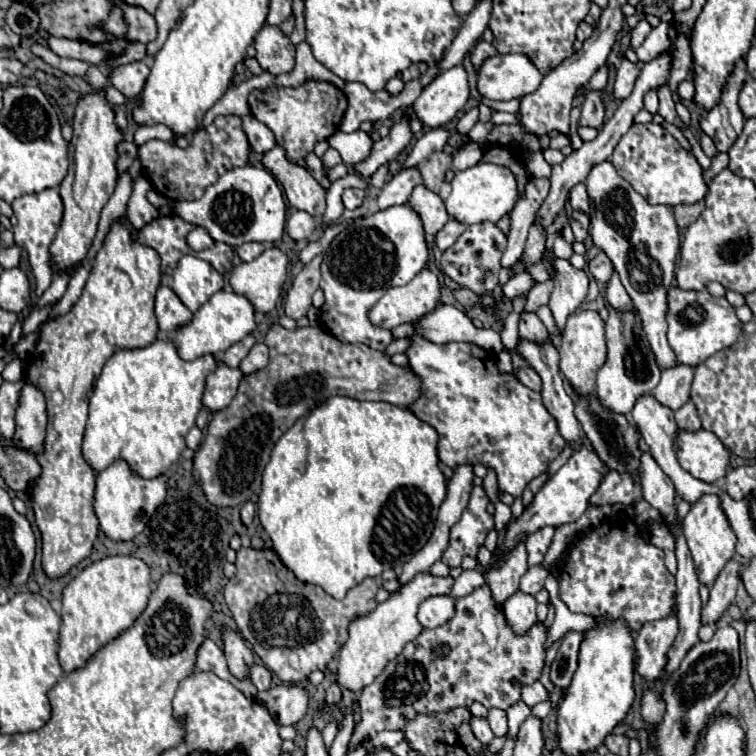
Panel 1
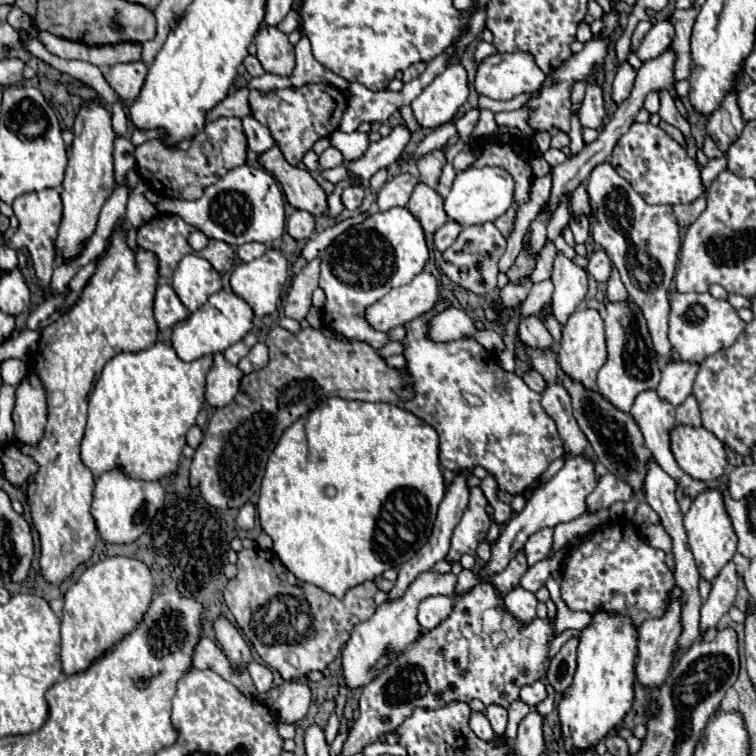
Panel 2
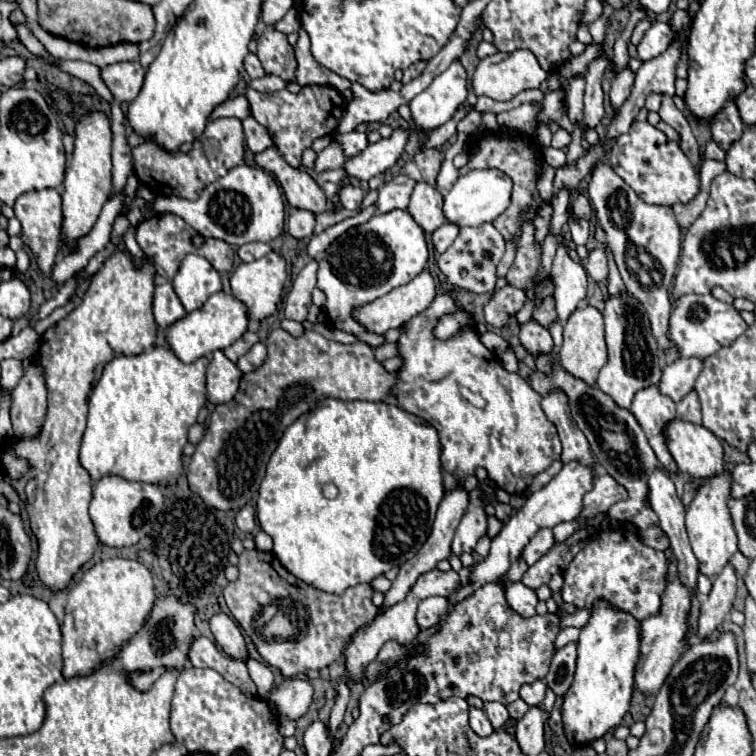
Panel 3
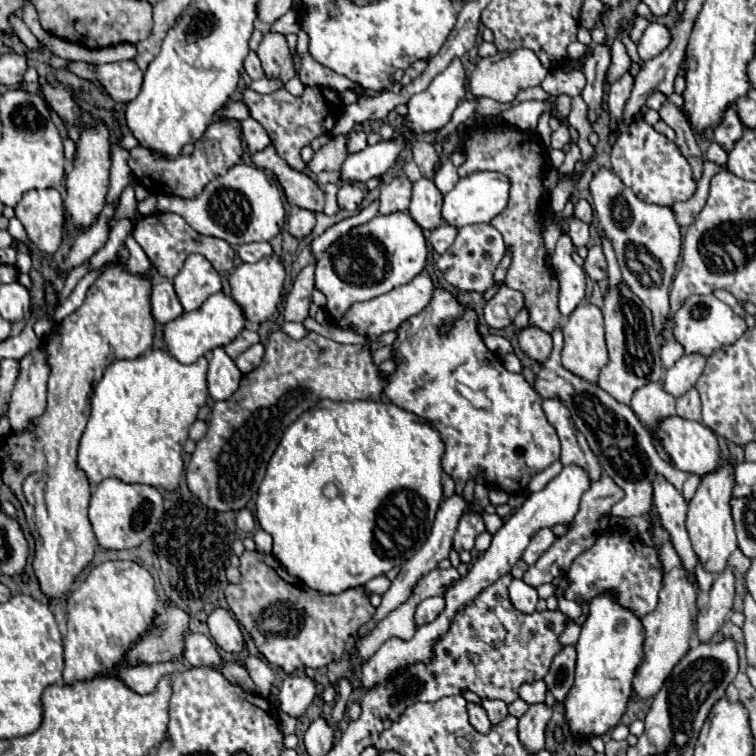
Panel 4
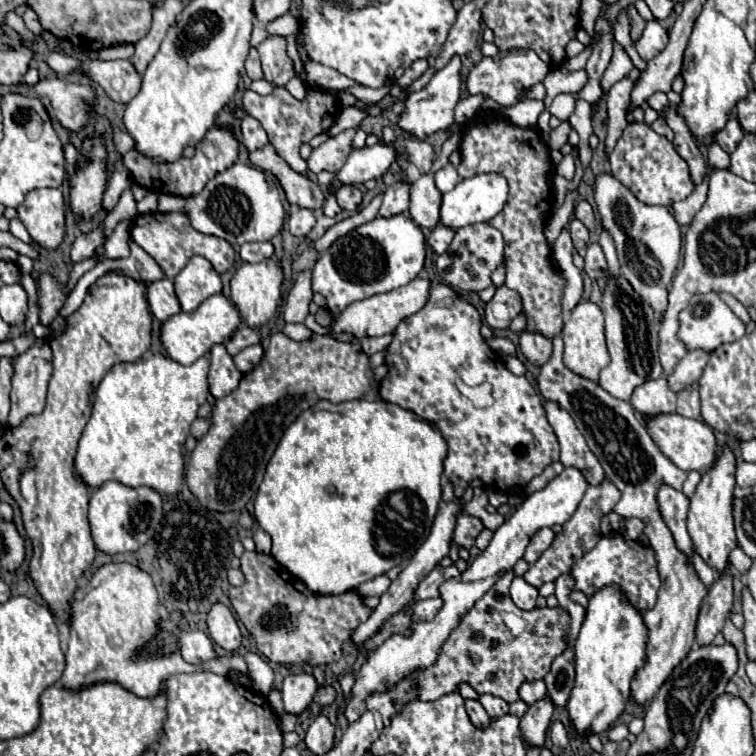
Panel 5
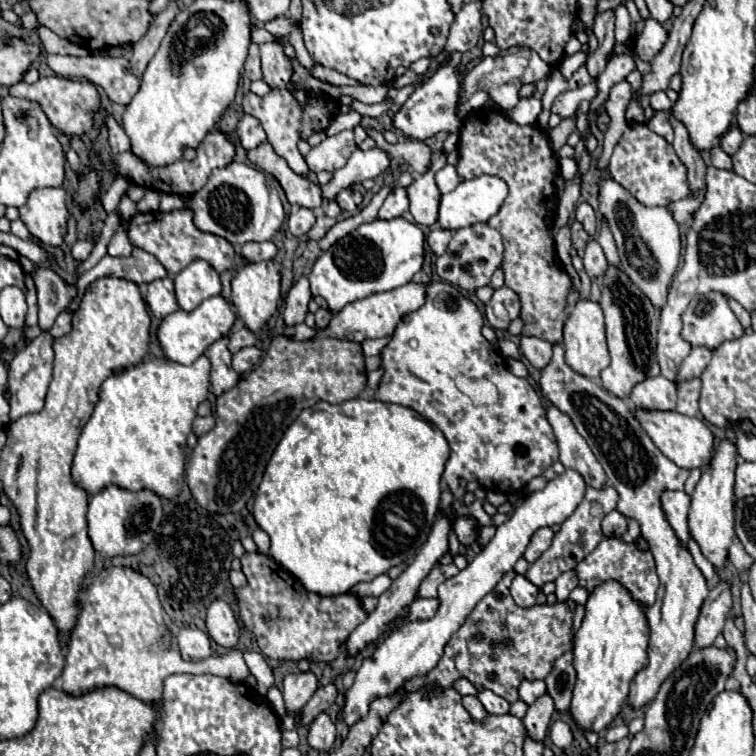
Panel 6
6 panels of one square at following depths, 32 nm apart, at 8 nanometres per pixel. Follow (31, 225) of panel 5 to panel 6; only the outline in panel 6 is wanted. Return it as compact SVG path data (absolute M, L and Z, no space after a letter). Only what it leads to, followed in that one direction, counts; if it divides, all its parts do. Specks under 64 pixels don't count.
M38 188L38 190L34 190L28 198L28 202L20 208L20 218L26 224L26 228L30 230L30 234L38 236L42 244L50 244L50 246L62 244L62 240L66 236L66 228L68 228L68 218L70 218L70 212L66 208L64 188Z

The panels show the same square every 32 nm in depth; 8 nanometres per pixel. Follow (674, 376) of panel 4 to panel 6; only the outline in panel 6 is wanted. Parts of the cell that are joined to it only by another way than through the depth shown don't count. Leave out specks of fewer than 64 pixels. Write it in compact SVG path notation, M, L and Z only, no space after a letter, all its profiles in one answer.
M692 348L692 352L688 354L688 358L680 364L678 376L676 376L674 382L700 376L702 370L708 366L708 360L710 358L712 358L712 350L710 348Z

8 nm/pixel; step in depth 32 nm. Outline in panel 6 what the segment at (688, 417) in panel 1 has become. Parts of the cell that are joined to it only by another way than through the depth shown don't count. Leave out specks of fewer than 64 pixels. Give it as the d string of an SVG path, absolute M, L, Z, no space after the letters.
M700 378L678 382L678 406L676 412L684 416L698 416L698 396L700 396Z

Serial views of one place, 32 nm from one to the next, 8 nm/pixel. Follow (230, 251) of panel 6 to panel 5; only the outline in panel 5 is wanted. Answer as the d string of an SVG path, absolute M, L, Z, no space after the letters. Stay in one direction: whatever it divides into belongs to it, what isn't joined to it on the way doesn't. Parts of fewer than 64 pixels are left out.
M184 212L138 214L132 222L130 238L162 266L162 270L168 278L174 278L188 264L188 260L196 254L204 256L214 266L214 270L220 274L232 270L234 260L236 260L236 252L226 240L220 240L216 236L204 236L202 232L196 232L192 228L192 224L188 224L188 216L184 216Z

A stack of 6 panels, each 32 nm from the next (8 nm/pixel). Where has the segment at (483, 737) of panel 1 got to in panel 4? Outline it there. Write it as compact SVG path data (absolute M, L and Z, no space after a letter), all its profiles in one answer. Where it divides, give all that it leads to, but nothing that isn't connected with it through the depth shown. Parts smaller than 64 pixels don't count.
M468 702L468 716L470 716L470 724L472 724L478 732L486 734L486 732L492 728L492 722L488 720L488 716L486 716L486 712L484 712L484 708L482 708L480 704Z

